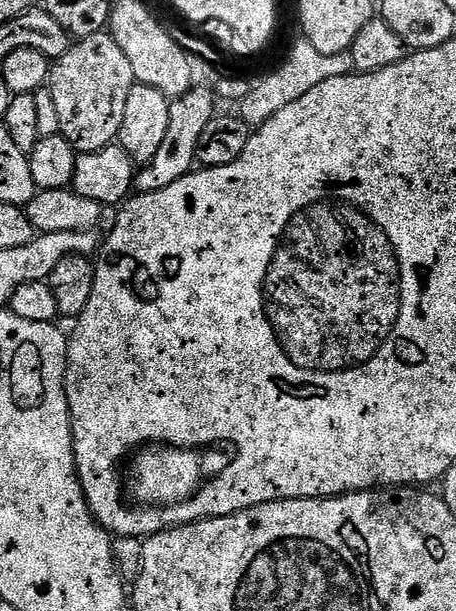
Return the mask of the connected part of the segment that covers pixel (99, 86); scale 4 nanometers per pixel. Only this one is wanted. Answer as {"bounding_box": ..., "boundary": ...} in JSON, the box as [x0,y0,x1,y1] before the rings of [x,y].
{"bounding_box":[47,31,135,131],"boundary":[[[103,31],[76,41],[52,63],[47,81],[57,110],[58,127],[119,131],[127,96],[135,83],[131,62],[112,34]]]}

